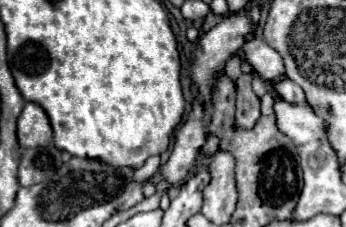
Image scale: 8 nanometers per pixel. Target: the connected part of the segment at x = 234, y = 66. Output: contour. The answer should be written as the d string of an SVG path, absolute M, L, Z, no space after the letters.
M232 54L232 56L226 60L224 70L226 70L226 74L228 74L232 80L236 80L236 78L242 74L242 72L240 72L240 64L242 64L242 60L240 60L238 54Z

